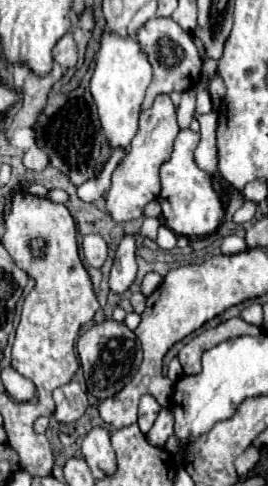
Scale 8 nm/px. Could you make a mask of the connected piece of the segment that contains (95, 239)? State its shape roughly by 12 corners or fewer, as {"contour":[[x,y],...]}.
{"contour":[[99,234],[83,238],[87,264],[101,268],[107,260],[107,244]]}

